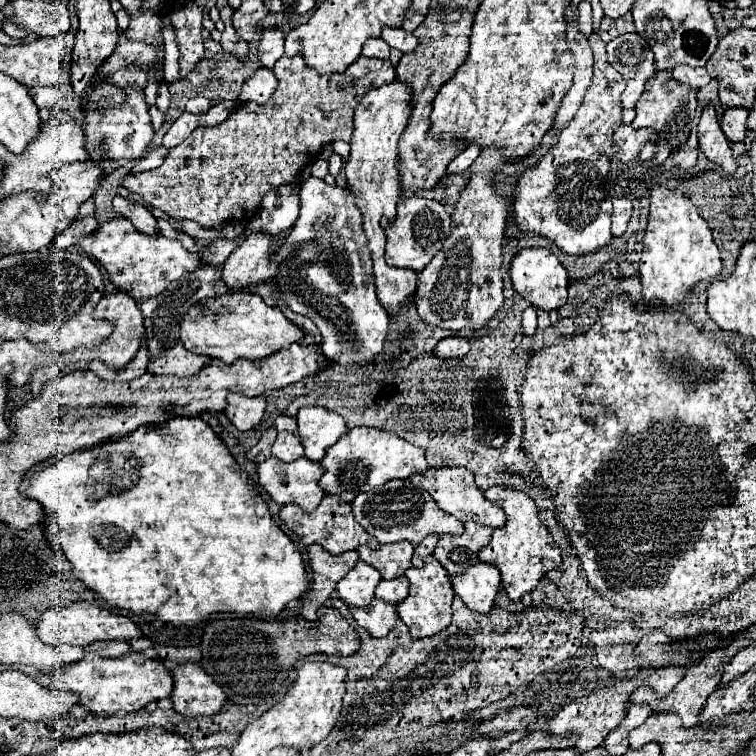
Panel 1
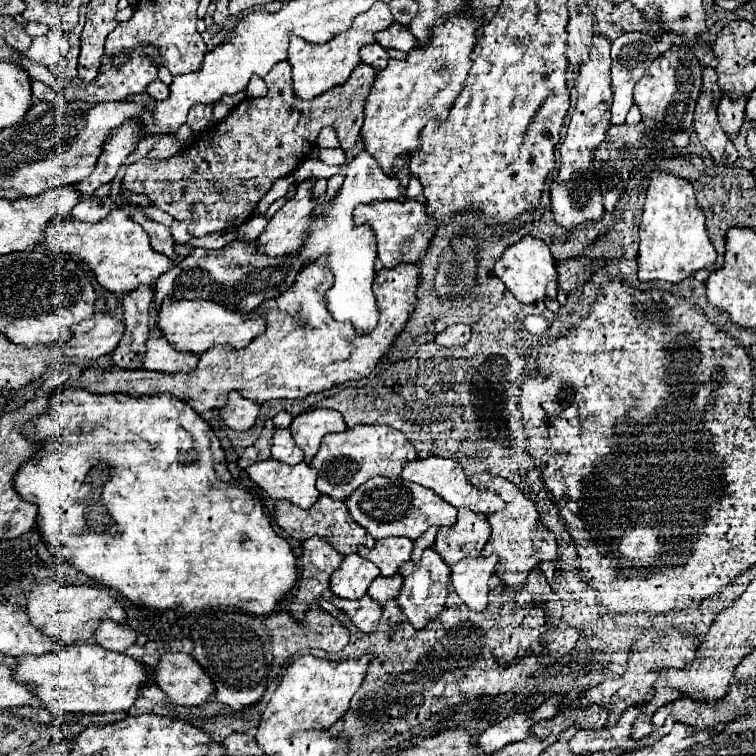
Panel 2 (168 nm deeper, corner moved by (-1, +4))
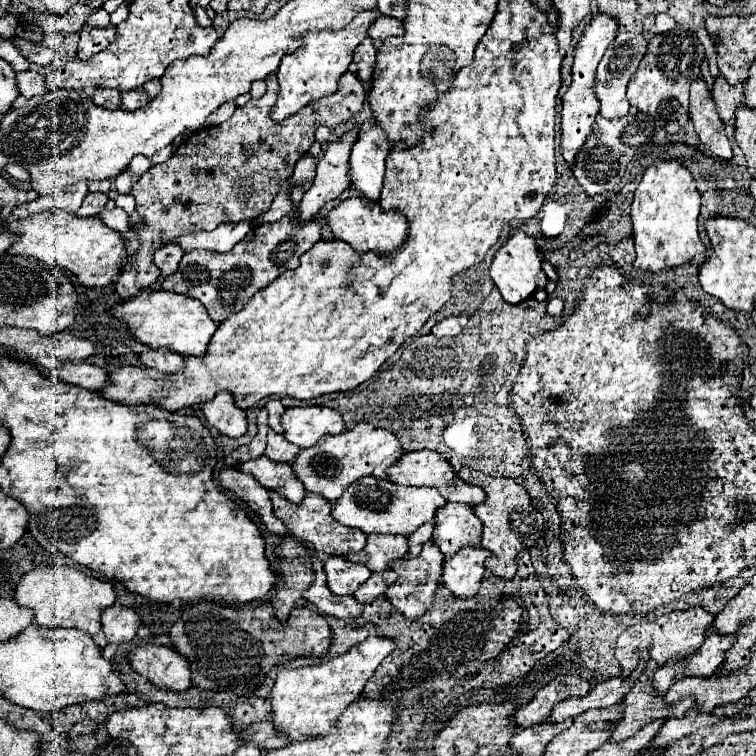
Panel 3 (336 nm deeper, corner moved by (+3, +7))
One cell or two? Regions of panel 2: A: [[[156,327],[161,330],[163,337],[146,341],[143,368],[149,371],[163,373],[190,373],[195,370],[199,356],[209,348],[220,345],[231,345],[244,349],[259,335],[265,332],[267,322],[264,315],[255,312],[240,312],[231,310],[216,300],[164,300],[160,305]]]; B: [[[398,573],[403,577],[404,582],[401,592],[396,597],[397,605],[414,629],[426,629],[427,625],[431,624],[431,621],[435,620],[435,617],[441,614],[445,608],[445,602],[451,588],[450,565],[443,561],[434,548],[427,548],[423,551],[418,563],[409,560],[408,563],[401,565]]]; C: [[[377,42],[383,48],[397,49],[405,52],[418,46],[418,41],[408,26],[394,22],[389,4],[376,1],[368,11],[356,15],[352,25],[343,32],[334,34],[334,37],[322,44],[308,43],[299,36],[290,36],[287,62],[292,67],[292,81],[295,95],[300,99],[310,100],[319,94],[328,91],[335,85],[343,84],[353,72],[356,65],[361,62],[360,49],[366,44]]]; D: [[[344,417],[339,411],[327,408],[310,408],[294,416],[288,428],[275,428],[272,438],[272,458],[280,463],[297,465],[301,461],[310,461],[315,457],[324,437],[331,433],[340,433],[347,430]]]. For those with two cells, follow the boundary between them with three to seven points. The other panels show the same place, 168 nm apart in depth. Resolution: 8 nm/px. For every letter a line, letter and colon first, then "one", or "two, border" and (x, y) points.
A: two, border (163, 335), (178, 350), (194, 352), (198, 356)
B: one
C: two, border (394, 22), (373, 35), (376, 41)
D: two, border (288, 428), (296, 444), (306, 459)

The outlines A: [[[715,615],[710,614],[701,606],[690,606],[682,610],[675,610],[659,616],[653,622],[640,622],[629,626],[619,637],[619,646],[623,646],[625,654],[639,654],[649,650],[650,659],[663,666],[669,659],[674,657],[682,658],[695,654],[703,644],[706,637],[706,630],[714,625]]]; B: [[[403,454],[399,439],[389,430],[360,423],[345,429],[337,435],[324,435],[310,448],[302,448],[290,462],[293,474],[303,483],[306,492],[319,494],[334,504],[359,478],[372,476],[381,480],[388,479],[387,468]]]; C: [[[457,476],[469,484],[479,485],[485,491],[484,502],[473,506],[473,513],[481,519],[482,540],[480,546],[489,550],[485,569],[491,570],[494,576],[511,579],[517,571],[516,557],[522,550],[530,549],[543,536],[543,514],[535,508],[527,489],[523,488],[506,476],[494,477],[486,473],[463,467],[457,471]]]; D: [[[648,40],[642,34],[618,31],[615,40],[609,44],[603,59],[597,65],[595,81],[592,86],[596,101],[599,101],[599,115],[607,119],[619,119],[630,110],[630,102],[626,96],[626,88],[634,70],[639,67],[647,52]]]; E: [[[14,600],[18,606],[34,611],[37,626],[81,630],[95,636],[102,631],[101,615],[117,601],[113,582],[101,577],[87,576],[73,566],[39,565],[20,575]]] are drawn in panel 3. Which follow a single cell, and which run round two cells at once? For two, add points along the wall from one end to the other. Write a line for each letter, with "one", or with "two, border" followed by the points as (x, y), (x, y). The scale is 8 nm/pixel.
A: one
B: one
C: one
D: one
E: one

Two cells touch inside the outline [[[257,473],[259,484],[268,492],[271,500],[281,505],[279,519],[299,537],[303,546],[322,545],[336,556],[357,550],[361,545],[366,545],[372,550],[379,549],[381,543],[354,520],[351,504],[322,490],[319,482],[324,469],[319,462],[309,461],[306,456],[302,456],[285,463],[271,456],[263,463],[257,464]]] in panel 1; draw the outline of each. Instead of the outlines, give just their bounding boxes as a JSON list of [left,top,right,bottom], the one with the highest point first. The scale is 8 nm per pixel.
[[257,456,327,512],[279,495,381,555]]

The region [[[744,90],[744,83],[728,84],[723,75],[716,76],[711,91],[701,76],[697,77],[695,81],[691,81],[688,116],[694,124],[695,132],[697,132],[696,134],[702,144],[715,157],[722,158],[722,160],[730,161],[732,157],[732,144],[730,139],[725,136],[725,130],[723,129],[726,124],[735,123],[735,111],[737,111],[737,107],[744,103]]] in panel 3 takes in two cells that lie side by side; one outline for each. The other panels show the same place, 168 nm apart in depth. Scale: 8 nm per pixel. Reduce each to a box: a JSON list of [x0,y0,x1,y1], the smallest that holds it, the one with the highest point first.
[[711,75,744,124],[688,76,732,161]]

